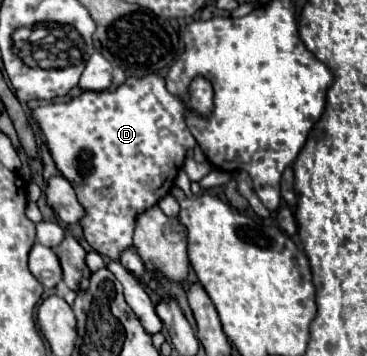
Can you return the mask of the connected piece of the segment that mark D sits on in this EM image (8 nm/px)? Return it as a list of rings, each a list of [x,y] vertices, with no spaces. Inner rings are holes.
[[[156,73],[142,79],[128,77],[120,87],[100,93],[84,91],[66,103],[32,109],[56,169],[76,191],[78,203],[84,209],[80,227],[96,253],[118,261],[120,253],[132,247],[136,209],[146,209],[146,203],[158,203],[162,195],[172,191],[186,151],[196,145],[184,121],[188,109],[209,117],[212,85],[196,77],[190,87],[190,101],[182,103],[176,95],[168,93],[164,79]]]

